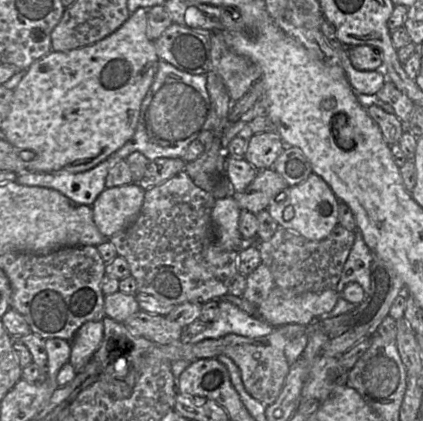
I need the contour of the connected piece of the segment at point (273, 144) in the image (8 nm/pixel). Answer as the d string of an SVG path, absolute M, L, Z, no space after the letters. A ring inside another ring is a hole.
M274 132L257 133L248 138L244 158L257 170L269 169L284 150L284 142Z

